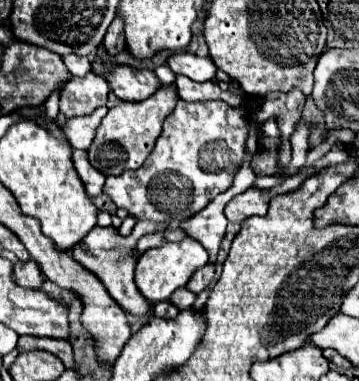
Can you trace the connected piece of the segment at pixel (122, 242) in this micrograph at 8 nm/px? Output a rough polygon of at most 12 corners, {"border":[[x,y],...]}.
{"border":[[138,221],[128,237],[96,227],[74,259],[92,271],[110,297],[142,317],[150,303],[136,289],[132,249],[142,235],[169,221]]}

